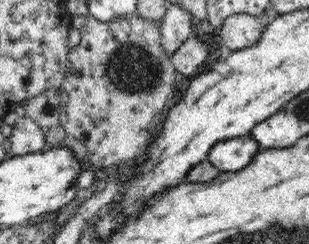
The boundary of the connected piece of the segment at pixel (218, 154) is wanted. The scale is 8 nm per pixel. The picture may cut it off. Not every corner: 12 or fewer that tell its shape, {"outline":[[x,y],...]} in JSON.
{"outline":[[250,135],[211,146],[207,161],[221,173],[247,166],[259,146]]}

